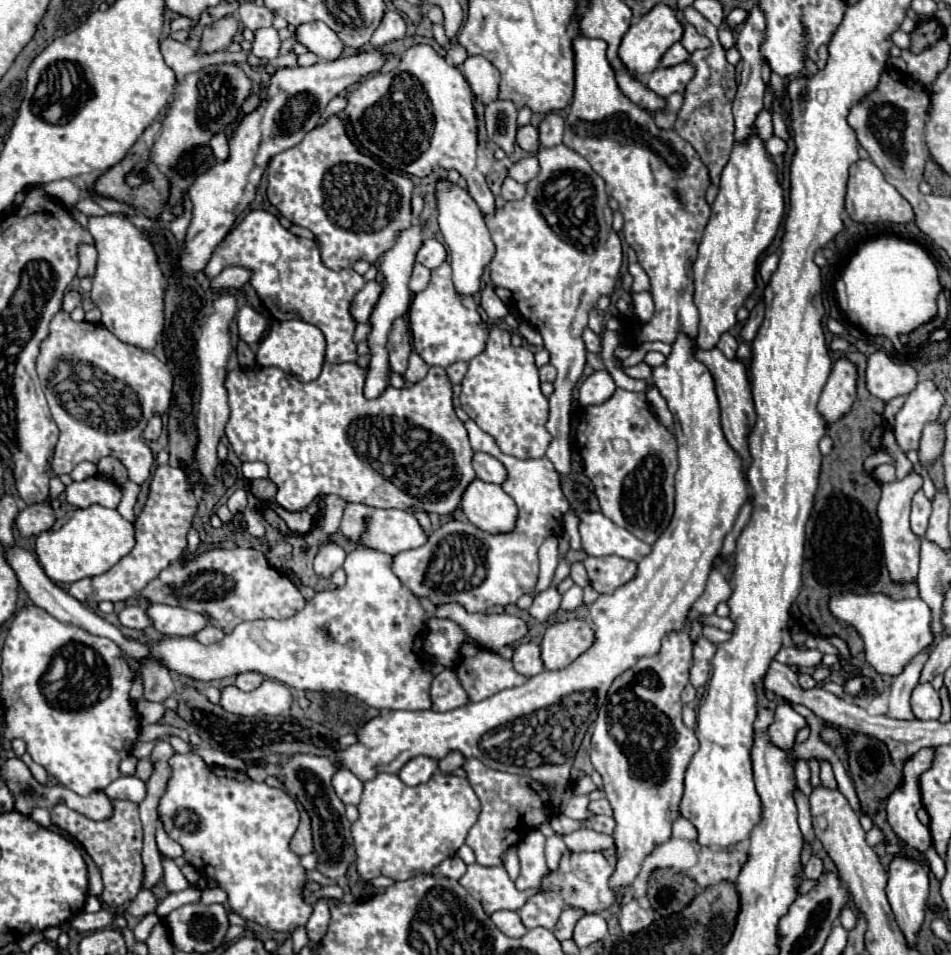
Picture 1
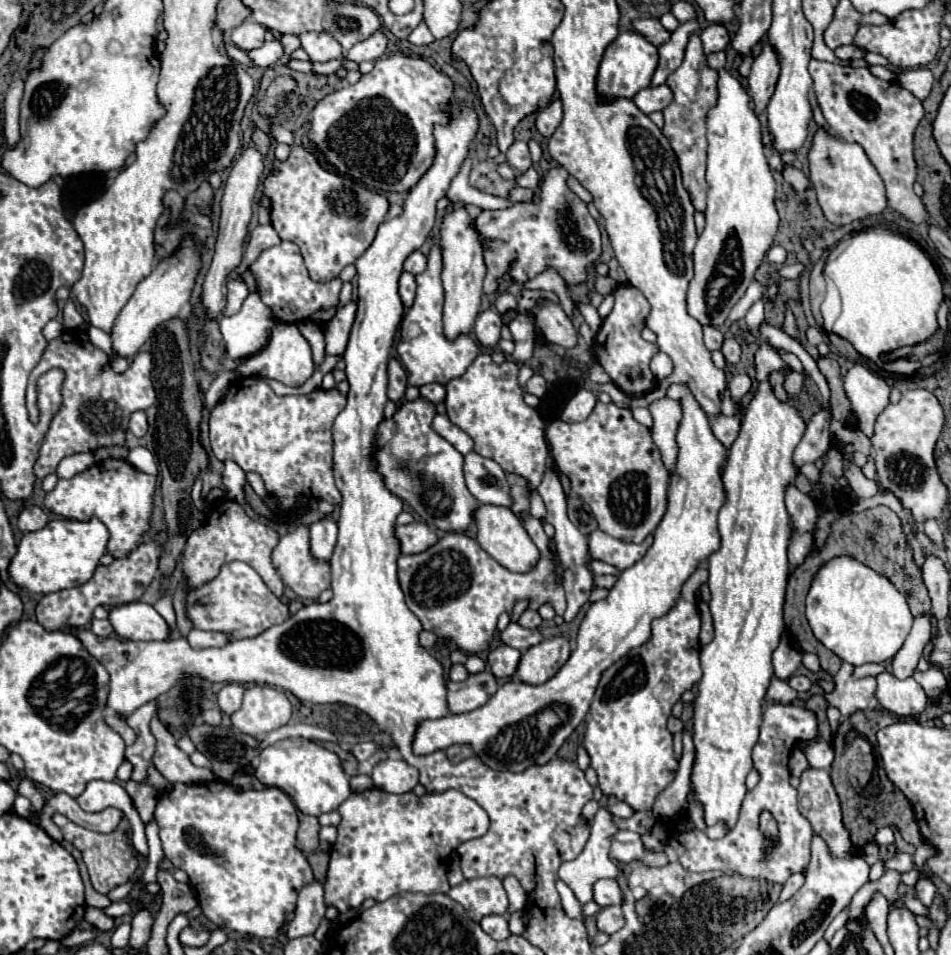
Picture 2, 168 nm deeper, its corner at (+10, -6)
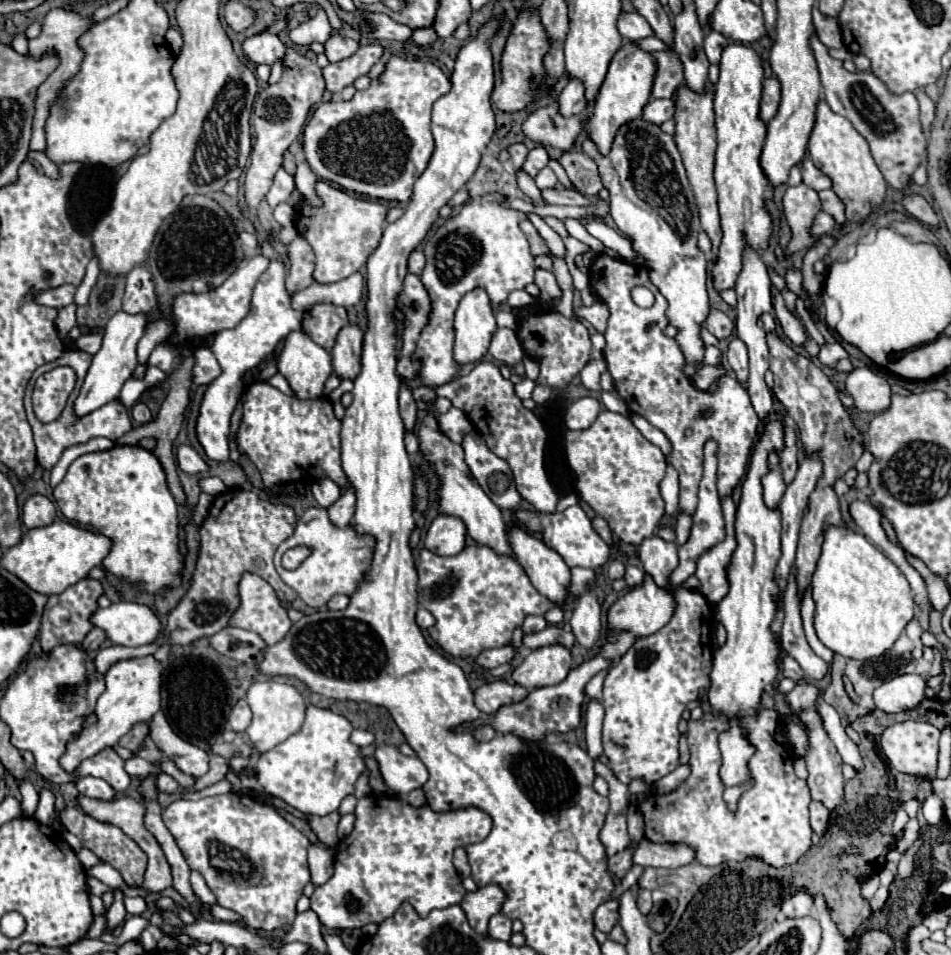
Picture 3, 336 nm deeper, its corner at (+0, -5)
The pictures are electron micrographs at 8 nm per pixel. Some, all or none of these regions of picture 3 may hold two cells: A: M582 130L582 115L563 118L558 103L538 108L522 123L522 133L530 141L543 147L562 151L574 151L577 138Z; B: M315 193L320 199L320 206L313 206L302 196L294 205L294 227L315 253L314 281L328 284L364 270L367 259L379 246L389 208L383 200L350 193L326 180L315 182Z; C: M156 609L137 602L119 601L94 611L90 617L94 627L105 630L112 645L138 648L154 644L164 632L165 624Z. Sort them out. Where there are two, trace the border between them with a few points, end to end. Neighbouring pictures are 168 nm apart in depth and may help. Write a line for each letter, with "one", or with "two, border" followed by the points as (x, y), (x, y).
A: one
B: one
C: one

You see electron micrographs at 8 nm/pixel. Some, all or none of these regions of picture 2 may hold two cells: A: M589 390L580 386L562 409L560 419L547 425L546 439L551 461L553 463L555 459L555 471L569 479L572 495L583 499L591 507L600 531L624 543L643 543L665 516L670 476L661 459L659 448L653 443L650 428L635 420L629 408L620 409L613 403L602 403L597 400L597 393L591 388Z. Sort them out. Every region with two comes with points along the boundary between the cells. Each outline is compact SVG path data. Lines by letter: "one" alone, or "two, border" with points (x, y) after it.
A: two, border (598, 401), (584, 420), (564, 422), (559, 419)

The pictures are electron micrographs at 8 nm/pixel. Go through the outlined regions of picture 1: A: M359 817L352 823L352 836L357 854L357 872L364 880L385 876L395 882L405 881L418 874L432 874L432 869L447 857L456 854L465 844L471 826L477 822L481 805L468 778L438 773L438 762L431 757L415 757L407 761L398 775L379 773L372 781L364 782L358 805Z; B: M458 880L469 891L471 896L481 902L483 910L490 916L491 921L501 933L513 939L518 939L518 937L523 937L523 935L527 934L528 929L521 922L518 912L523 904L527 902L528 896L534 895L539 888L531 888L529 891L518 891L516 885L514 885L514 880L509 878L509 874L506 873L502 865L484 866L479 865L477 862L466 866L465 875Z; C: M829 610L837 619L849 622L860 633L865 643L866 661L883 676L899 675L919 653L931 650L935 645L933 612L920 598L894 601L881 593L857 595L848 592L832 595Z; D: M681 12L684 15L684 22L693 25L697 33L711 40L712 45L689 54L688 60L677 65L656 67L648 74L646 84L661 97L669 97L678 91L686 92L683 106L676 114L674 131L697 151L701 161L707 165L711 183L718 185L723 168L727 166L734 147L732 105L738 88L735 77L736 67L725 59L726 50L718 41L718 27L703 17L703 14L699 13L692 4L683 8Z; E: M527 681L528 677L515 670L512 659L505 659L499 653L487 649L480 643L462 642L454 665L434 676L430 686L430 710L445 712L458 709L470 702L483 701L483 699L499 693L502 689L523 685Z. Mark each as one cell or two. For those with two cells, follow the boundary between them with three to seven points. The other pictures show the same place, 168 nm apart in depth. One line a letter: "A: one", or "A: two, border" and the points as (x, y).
A: two, border (437, 772), (425, 782), (415, 786), (409, 786), (397, 776)
B: two, border (518, 911), (510, 909), (496, 910), (490, 916)
C: one
D: two, border (687, 60), (692, 63), (694, 74), (684, 87), (685, 90)
E: two, border (449, 668), (456, 676), (469, 702)

